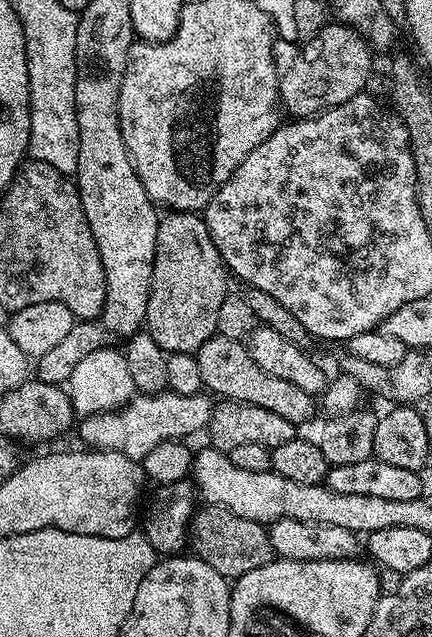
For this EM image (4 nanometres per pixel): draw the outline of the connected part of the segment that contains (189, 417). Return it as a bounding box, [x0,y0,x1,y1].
[80,392,214,460]

